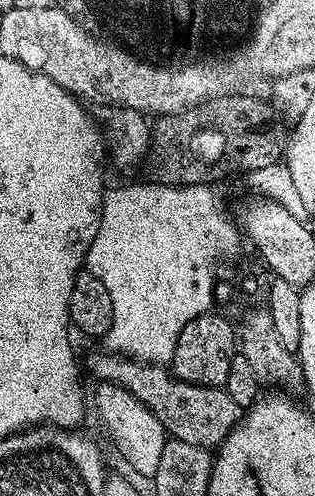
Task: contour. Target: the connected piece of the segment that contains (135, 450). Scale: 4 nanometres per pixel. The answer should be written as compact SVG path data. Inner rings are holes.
M99 384L98 394L92 397L92 405L98 408L98 417L104 428L110 432L114 445L120 456L126 460L131 474L139 473L146 479L156 475L156 467L160 467L160 458L168 440L168 434L160 420L124 386L116 384ZM134 472L134 473L133 473Z

